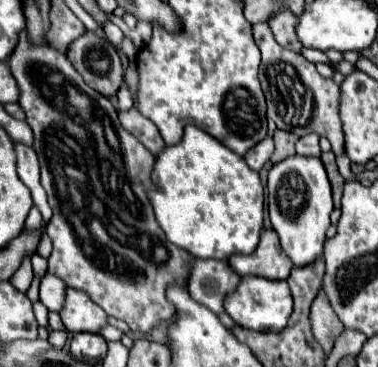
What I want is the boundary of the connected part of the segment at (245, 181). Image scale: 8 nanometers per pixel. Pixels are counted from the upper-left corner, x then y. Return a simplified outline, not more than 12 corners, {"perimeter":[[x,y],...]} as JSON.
{"perimeter":[[187,125],[149,191],[167,239],[197,259],[253,253],[263,185]]}

